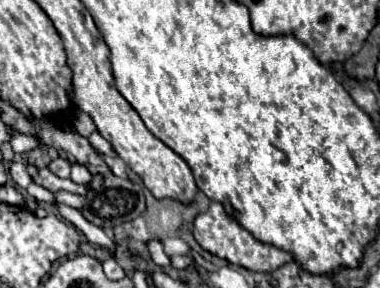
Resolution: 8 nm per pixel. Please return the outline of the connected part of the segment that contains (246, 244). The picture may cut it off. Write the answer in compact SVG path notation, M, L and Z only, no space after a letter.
M212 203L206 213L196 217L194 237L196 237L196 241L200 243L202 249L210 251L212 255L216 255L220 259L230 261L232 265L240 265L240 267L246 267L250 271L274 271L274 269L292 261L292 255L288 251L282 251L274 245L262 243L256 237L252 237L250 231L246 231L234 217L230 217L224 211L222 203Z

